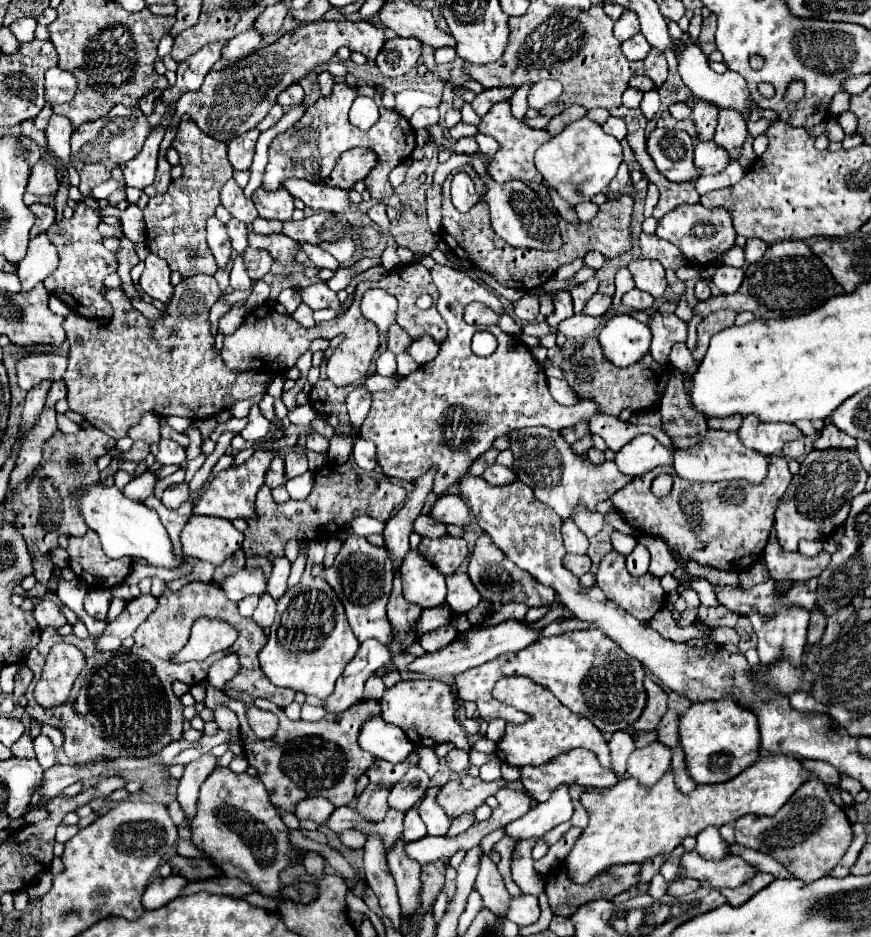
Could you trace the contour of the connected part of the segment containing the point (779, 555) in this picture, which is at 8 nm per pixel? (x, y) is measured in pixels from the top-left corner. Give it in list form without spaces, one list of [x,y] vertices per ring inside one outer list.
[[[772,528],[763,550],[763,559],[767,561],[767,569],[771,579],[791,579],[791,581],[807,581],[811,577],[821,575],[829,563],[831,555],[821,551],[817,557],[803,557],[801,553],[787,553],[779,547],[775,529]]]

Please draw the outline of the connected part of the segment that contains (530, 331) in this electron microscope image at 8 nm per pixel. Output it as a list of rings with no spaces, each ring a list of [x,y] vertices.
[[[537,321],[537,323],[531,323],[523,327],[523,333],[525,335],[533,335],[541,339],[551,332],[551,325],[547,325],[547,321]]]

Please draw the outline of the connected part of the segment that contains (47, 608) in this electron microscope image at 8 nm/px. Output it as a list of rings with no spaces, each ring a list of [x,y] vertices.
[[[41,601],[37,607],[35,607],[35,621],[39,623],[41,629],[47,629],[47,627],[53,627],[53,629],[59,629],[61,625],[65,625],[65,617],[59,613],[59,609],[51,603],[51,601]]]

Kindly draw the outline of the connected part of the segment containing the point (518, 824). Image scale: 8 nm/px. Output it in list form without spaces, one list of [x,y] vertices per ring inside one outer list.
[[[563,785],[551,795],[549,801],[539,803],[539,807],[511,821],[505,827],[505,835],[513,837],[517,843],[531,837],[543,837],[547,831],[551,831],[559,823],[569,821],[571,815],[573,815],[573,805],[569,797],[569,789],[567,785]]]

